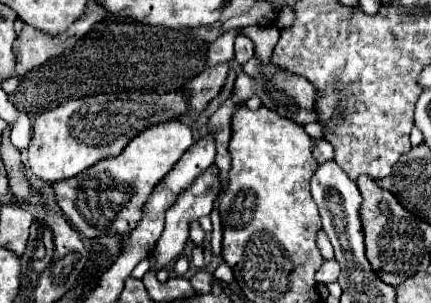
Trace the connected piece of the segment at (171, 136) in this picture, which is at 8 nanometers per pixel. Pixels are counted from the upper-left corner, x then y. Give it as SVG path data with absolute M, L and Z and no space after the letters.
M176 119L144 129L126 145L126 149L122 149L120 155L106 157L78 175L80 179L98 179L96 183L80 181L78 177L56 181L52 185L56 201L60 209L66 213L66 217L72 221L72 225L90 239L102 237L106 233L128 235L140 221L142 205L146 203L154 185L172 169L172 165L184 155L184 151L190 149L190 145L192 131Z

